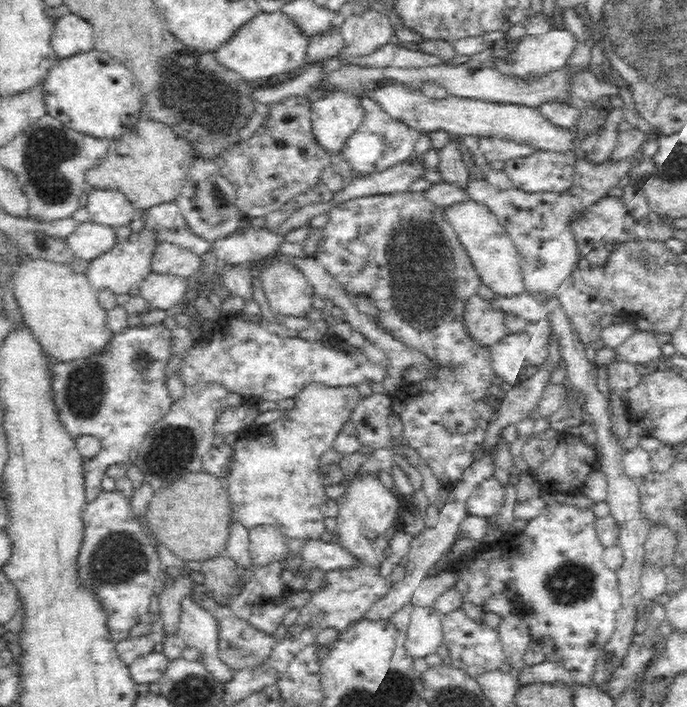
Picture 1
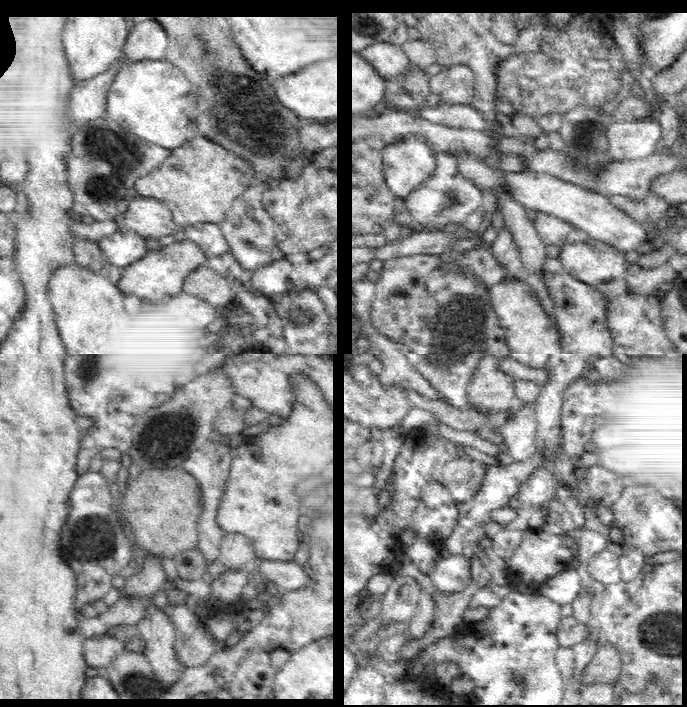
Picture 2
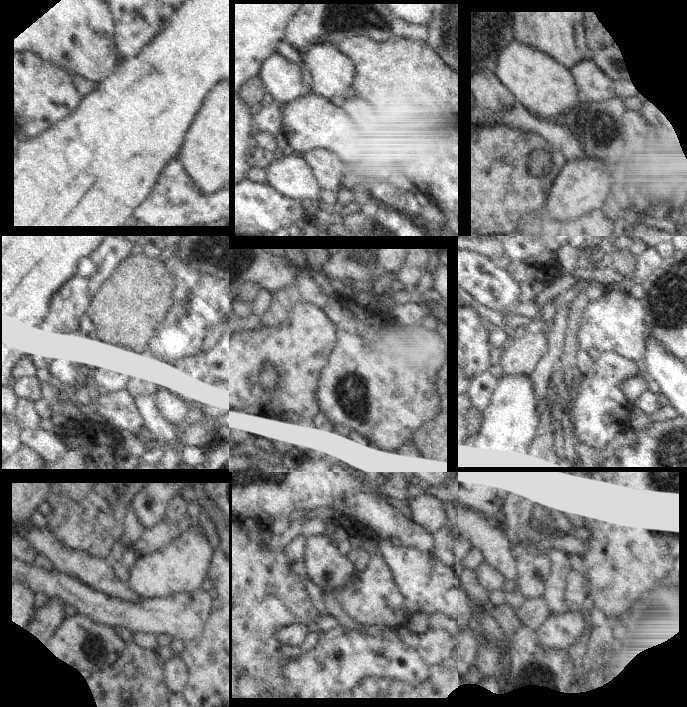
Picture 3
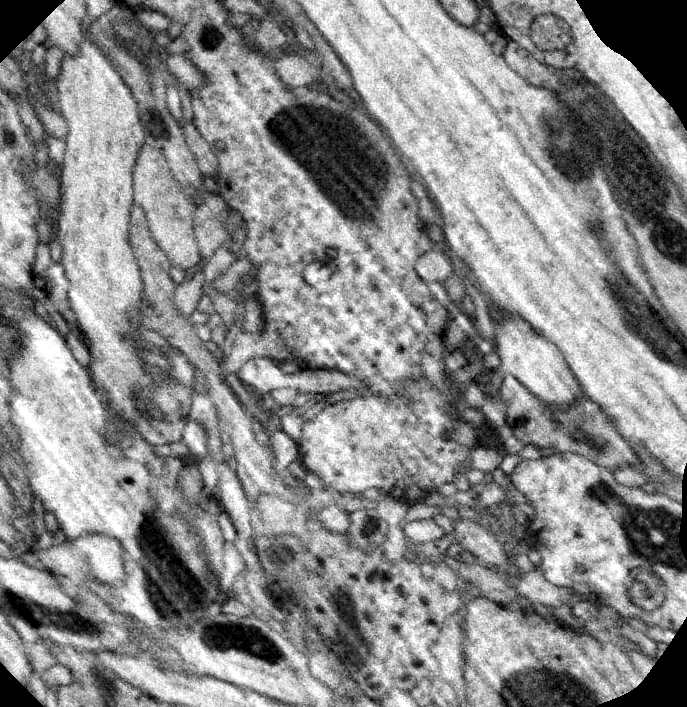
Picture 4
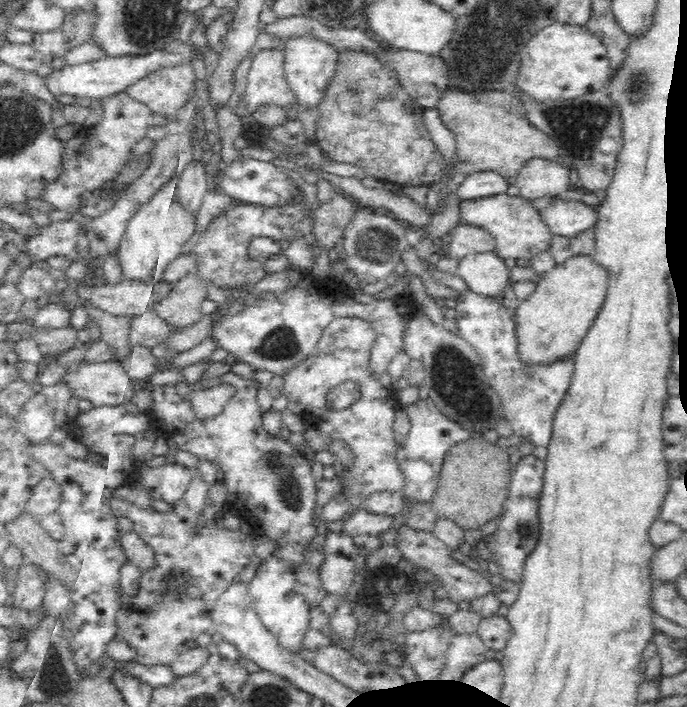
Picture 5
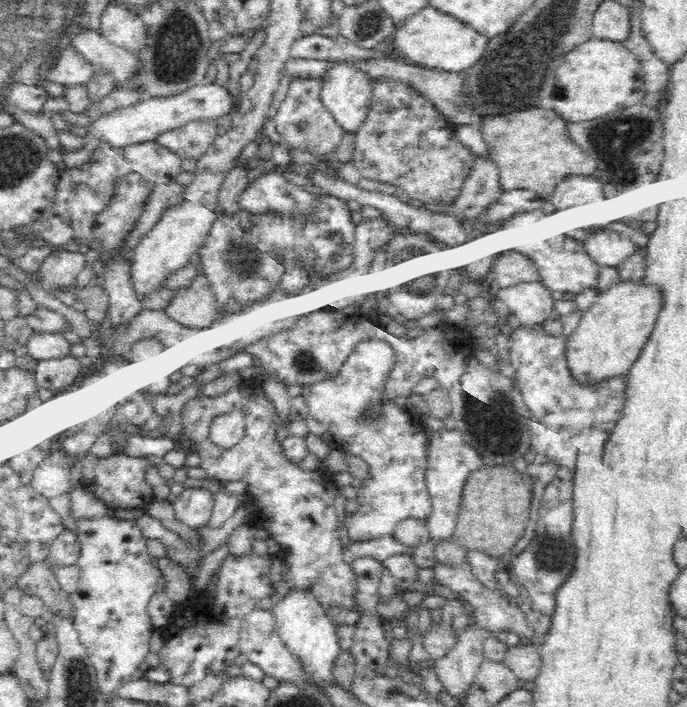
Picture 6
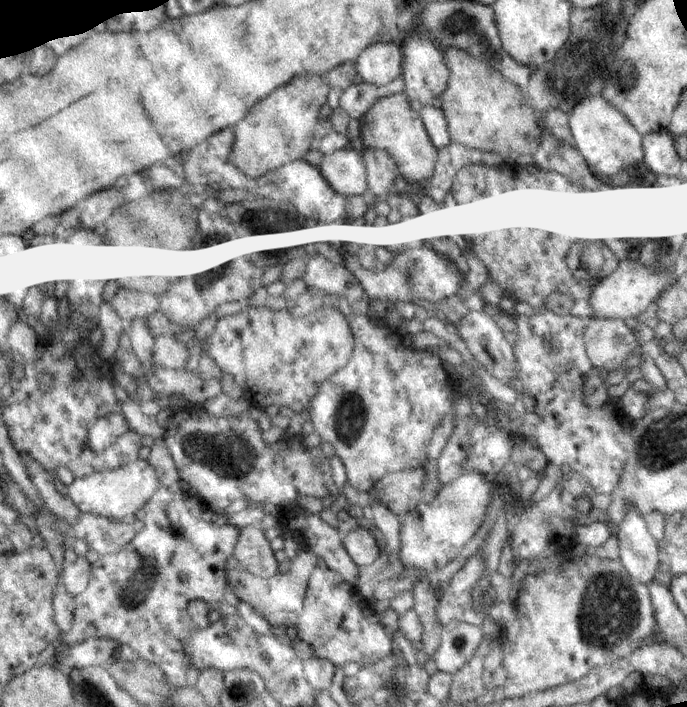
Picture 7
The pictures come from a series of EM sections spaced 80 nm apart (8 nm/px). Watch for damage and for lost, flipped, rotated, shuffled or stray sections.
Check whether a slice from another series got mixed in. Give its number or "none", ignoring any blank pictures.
4

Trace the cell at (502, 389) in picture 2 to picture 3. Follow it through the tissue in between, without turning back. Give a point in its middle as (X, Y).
(433, 441)

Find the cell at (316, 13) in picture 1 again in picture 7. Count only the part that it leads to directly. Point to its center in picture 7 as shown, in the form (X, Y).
(662, 157)

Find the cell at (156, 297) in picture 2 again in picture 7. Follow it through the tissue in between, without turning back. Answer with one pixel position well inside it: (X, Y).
(391, 125)

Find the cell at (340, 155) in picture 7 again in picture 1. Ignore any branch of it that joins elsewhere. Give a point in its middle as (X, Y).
(161, 292)

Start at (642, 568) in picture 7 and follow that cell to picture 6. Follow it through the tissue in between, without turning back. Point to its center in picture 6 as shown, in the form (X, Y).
(142, 122)

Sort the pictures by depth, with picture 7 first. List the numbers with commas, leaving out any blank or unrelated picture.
7, 3, 5, 6, 2, 1

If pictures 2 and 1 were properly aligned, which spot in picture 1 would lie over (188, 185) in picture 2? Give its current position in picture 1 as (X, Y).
(141, 169)

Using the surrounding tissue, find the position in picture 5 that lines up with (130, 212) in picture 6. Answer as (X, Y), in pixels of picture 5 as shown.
(127, 179)

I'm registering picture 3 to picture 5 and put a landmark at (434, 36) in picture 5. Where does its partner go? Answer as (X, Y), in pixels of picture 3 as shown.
(516, 72)

